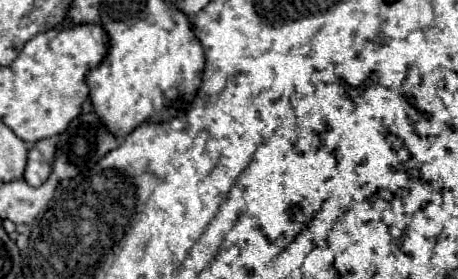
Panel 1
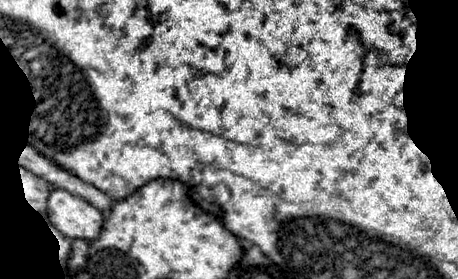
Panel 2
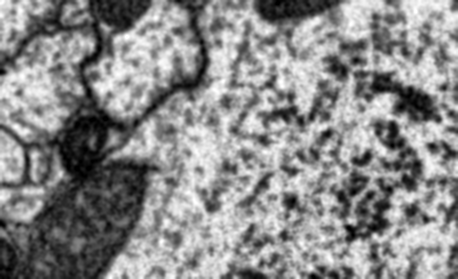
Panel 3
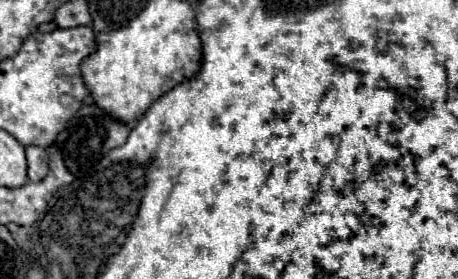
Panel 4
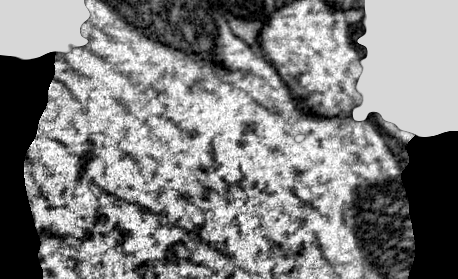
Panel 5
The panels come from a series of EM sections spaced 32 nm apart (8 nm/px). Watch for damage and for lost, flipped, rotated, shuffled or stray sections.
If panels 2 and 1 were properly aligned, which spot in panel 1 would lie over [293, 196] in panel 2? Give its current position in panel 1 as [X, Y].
[161, 191]

